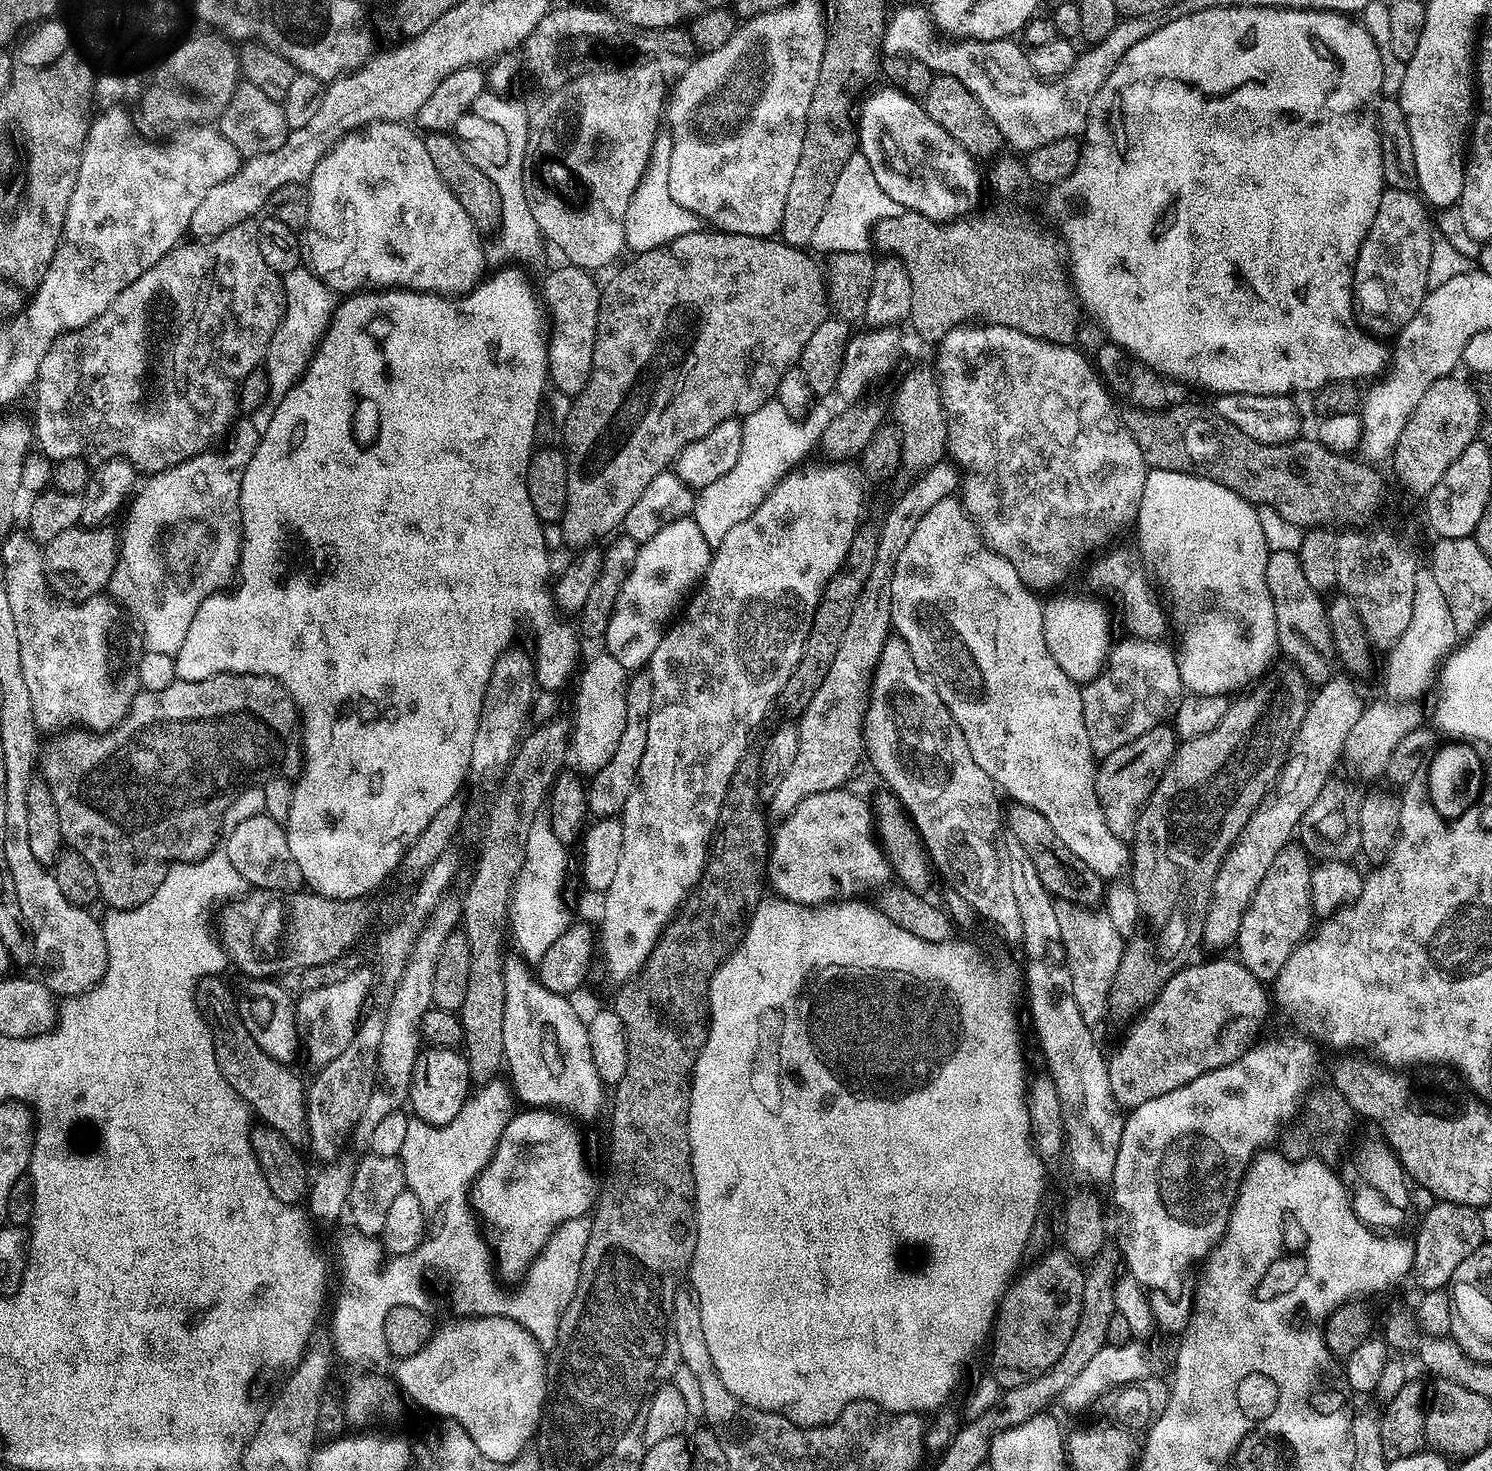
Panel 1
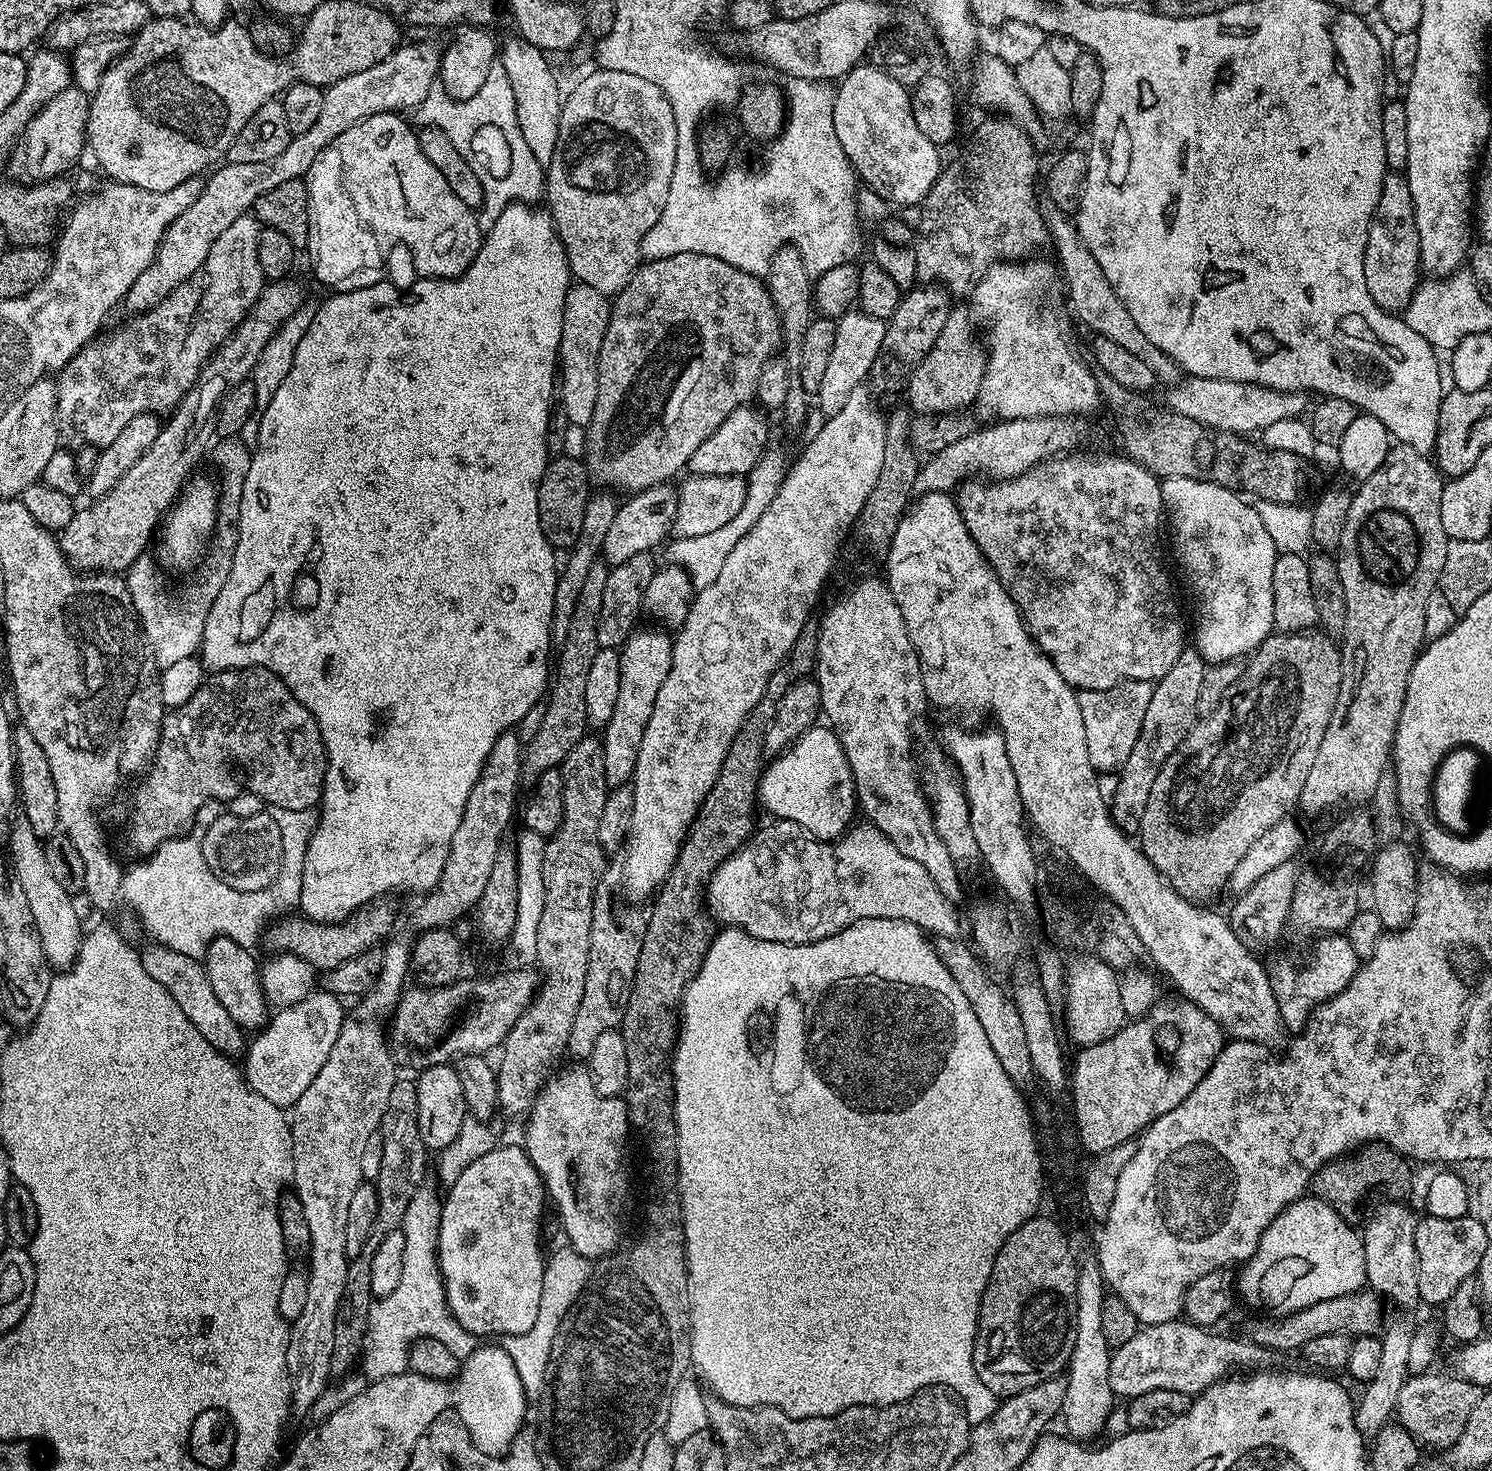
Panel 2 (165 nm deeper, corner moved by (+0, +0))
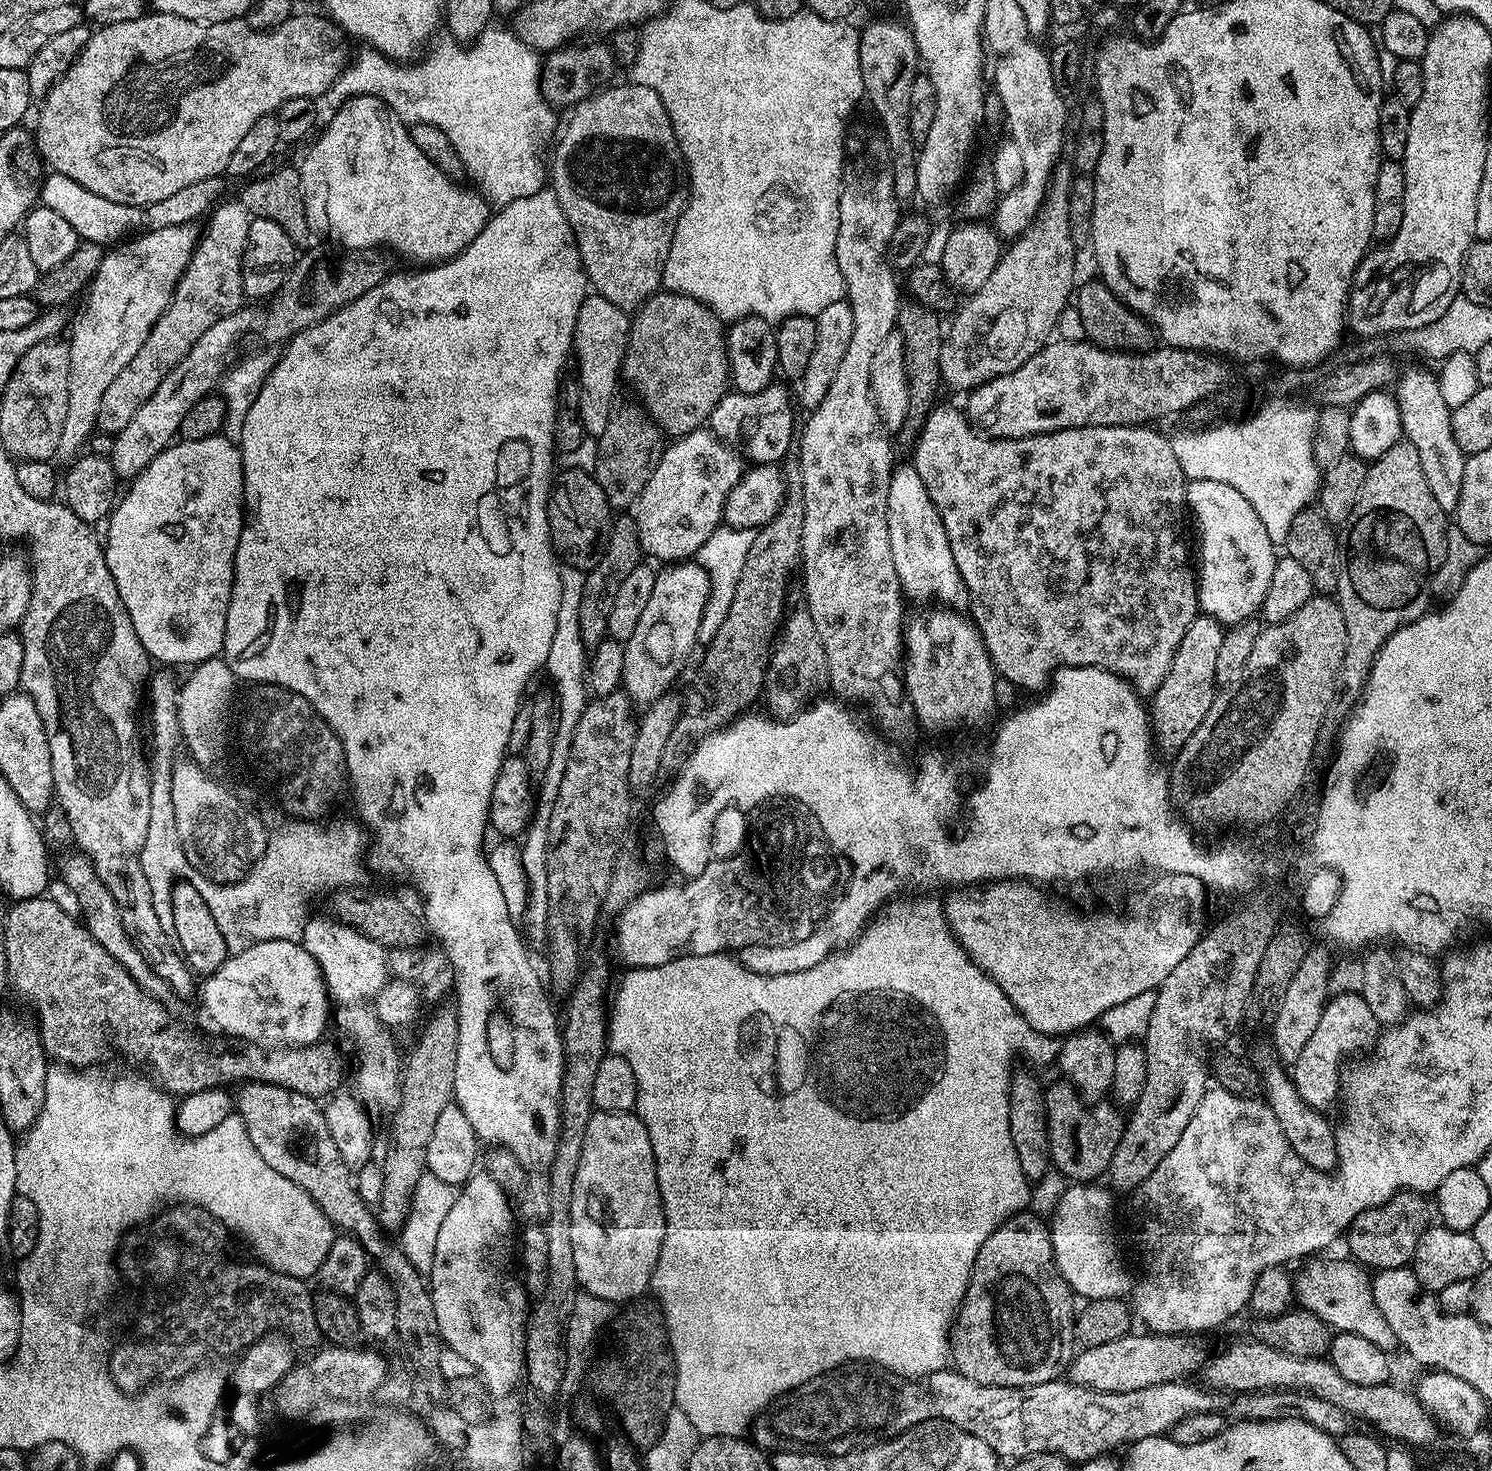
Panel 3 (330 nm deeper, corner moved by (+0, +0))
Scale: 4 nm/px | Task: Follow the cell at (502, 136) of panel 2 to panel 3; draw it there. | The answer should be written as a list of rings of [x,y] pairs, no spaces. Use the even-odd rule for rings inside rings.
[[[488,26],[467,46],[461,46],[449,34],[437,35],[423,59],[411,66],[393,62],[375,50],[364,51],[368,52],[362,53],[353,64],[351,61],[340,73],[340,77],[324,92],[322,104],[328,110],[341,108],[355,96],[377,96],[382,102],[386,102],[386,106],[406,126],[438,126],[438,130],[442,130],[442,134],[450,138],[450,146],[458,150],[458,158],[462,158],[465,173],[470,180],[472,176],[471,183],[489,205],[503,206],[518,198],[545,191],[546,168],[545,165],[544,168],[540,165],[540,160],[536,157],[536,131],[540,128],[540,115],[546,111],[540,95],[542,56],[537,49],[522,42],[511,27]]]

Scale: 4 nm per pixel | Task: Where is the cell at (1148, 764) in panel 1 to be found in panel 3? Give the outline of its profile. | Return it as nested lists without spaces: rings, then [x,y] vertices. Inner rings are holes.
[[[1197,614],[1190,622],[1186,634],[1182,634],[1182,642],[1178,642],[1174,662],[1170,662],[1170,674],[1166,674],[1166,678],[1162,678],[1162,686],[1151,693],[1150,723],[1154,740],[1169,754],[1182,750],[1190,734],[1202,726],[1202,718],[1206,718],[1206,710],[1210,710],[1214,702],[1218,691],[1214,670],[1225,631],[1225,625],[1219,624],[1214,617]]]

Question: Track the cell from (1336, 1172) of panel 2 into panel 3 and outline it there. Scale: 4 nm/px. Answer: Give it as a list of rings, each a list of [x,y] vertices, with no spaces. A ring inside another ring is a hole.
[[[1405,1190],[1392,1196],[1380,1207],[1367,1208],[1362,1214],[1358,1214],[1346,1233],[1347,1255],[1368,1270],[1409,1267],[1418,1246],[1418,1238],[1430,1227],[1430,1204],[1424,1200],[1427,1199],[1421,1193]]]

